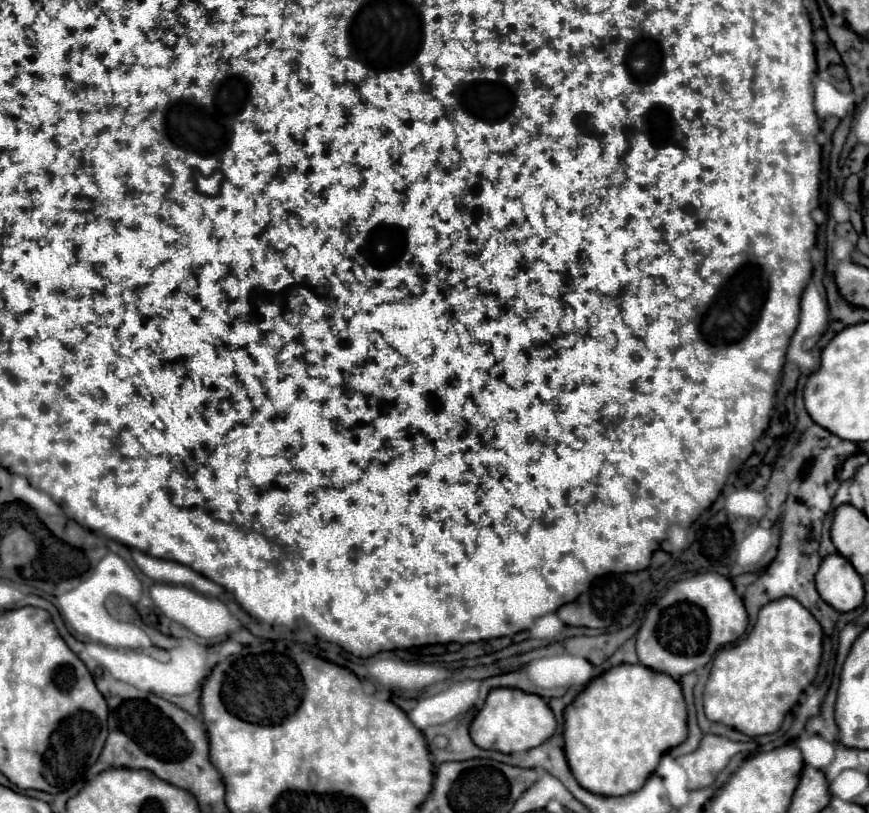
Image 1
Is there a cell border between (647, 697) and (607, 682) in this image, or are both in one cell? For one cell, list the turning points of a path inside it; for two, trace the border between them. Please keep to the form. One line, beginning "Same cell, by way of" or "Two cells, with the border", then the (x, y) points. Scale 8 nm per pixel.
Same cell, by way of (625, 689)

